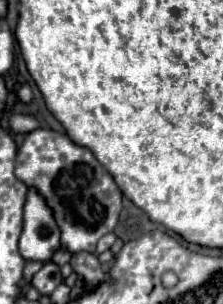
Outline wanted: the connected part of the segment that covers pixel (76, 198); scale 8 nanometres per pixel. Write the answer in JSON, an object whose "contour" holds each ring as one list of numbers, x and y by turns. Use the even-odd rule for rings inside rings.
{"contour":[[44,128,30,132,16,156,16,176,26,186,38,188,46,198,62,230,62,248,68,252,96,252,96,242,114,230,122,208,122,192,94,154,74,144,66,134]]}

